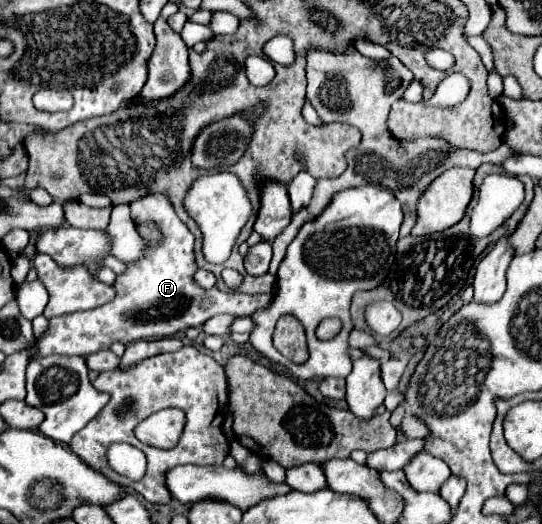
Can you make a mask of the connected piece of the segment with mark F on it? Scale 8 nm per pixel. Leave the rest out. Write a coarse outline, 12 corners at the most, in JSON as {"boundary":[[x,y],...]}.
{"boundary":[[166,196],[130,204],[160,244],[116,276],[106,306],[56,316],[40,356],[166,338],[272,294],[202,290],[194,236]]}

